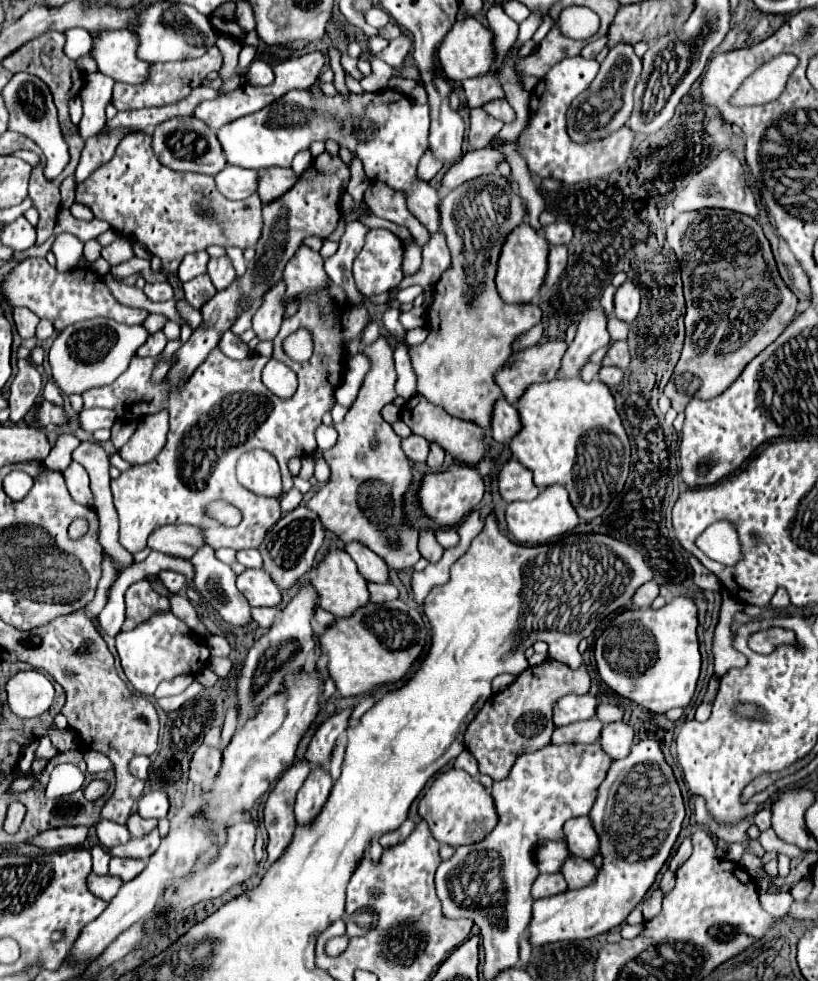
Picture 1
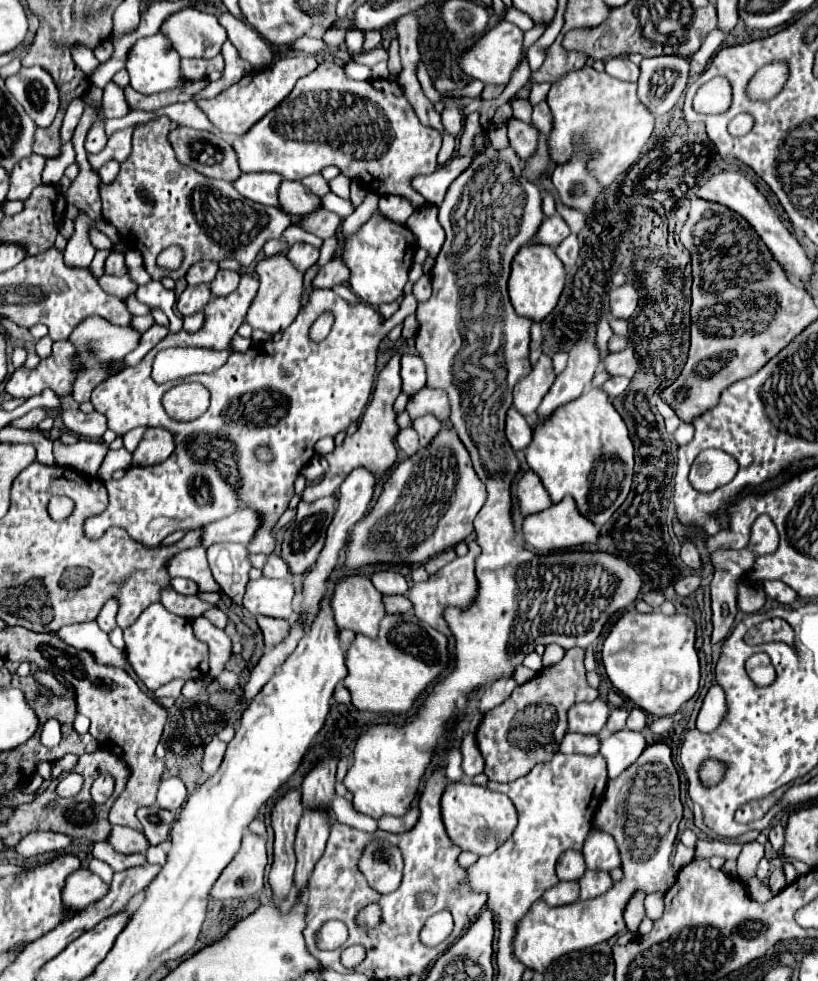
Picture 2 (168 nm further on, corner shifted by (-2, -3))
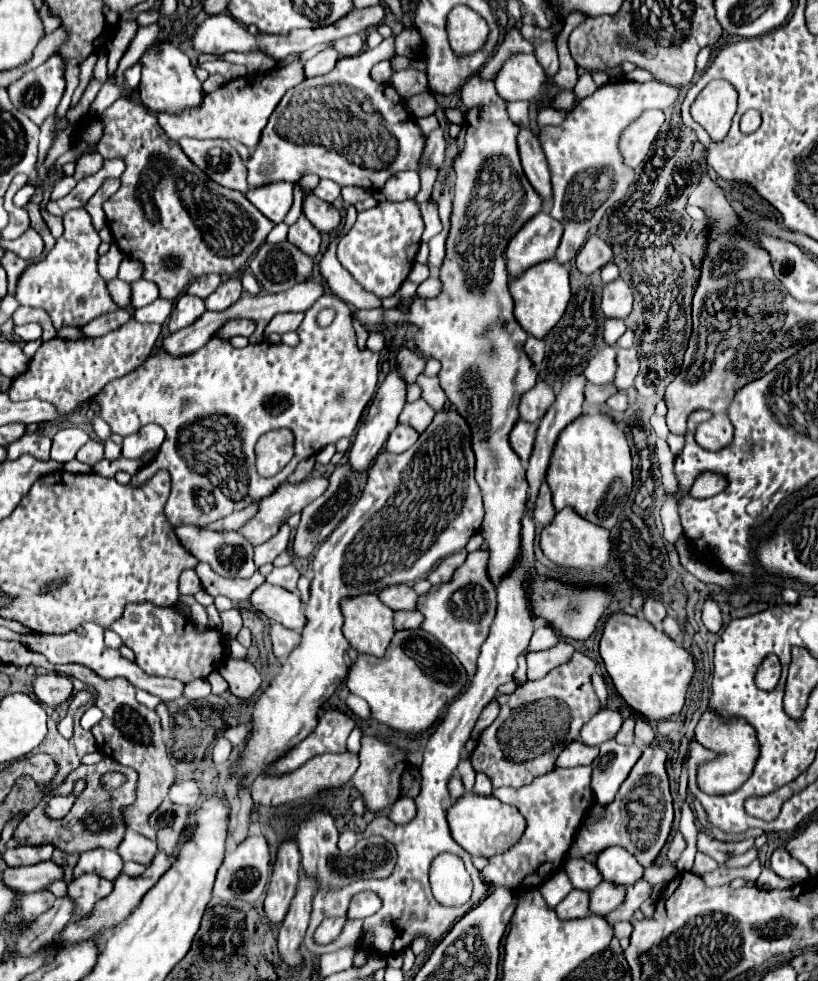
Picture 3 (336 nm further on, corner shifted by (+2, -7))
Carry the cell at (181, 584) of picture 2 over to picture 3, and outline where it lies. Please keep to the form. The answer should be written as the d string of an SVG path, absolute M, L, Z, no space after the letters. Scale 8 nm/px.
M193 568L183 570L181 580L179 580L179 592L181 592L181 594L197 594L201 588L203 588L203 586L201 586L201 580L199 580L199 576L195 574L195 570L193 570Z

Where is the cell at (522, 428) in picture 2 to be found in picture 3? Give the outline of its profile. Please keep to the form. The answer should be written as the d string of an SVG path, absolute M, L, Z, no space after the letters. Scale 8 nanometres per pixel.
M519 420L519 424L515 424L515 428L511 430L511 448L517 452L517 456L525 462L531 456L533 450L533 442L535 442L535 432L537 432L537 424L531 422L523 422Z

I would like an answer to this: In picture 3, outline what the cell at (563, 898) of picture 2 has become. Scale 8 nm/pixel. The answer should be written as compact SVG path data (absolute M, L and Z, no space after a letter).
M571 890L571 894L555 906L561 920L577 920L589 916L589 894L583 890Z

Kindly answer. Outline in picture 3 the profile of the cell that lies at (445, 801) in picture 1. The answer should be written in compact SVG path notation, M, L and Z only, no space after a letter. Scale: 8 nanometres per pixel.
M465 792L447 812L449 828L453 834L453 840L461 844L469 854L473 856L485 856L491 858L495 854L507 852L511 846L519 842L523 836L527 822L521 816L521 812L515 806L503 804L495 796L479 796L473 792Z

